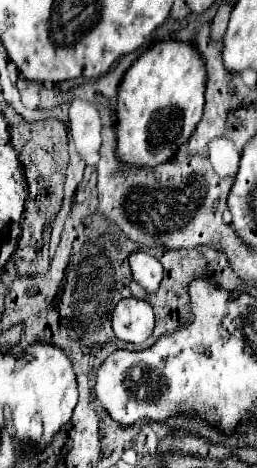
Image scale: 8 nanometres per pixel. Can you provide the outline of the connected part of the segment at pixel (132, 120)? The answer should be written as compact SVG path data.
M183 41L151 45L125 73L117 99L119 159L135 167L155 167L171 159L191 137L203 113L205 61L199 49Z

